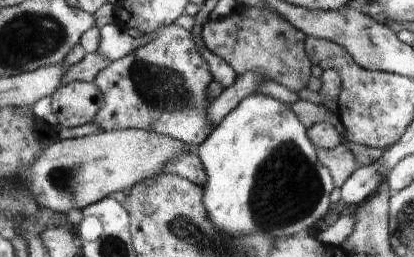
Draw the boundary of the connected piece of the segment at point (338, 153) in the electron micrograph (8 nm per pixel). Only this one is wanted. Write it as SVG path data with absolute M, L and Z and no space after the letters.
M345 143L337 146L333 150L317 149L317 157L321 163L328 167L339 189L343 182L358 168L353 152Z

